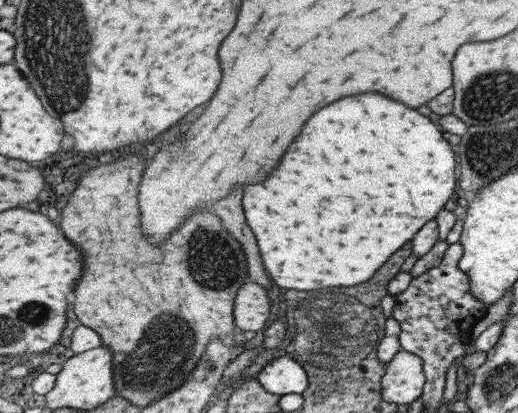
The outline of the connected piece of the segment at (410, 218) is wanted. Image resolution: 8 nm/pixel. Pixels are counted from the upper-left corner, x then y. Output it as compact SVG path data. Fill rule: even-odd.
M361 93L361 95L349 95L343 99L333 101L331 105L325 105L323 109L317 109L301 127L301 133L295 137L295 141L287 147L283 157L279 159L279 165L267 175L265 181L243 187L243 199L241 205L245 209L245 221L247 227L253 231L253 237L259 247L261 263L267 271L267 275L286 290L309 291L309 289L321 289L321 287L353 287L367 282L377 267L381 267L391 253L395 253L409 237L415 235L415 231L435 217L439 209L455 191L455 159L453 151L445 139L441 136L442 130L436 123L428 118L405 107L403 103L397 103L389 97L383 97L379 93Z

